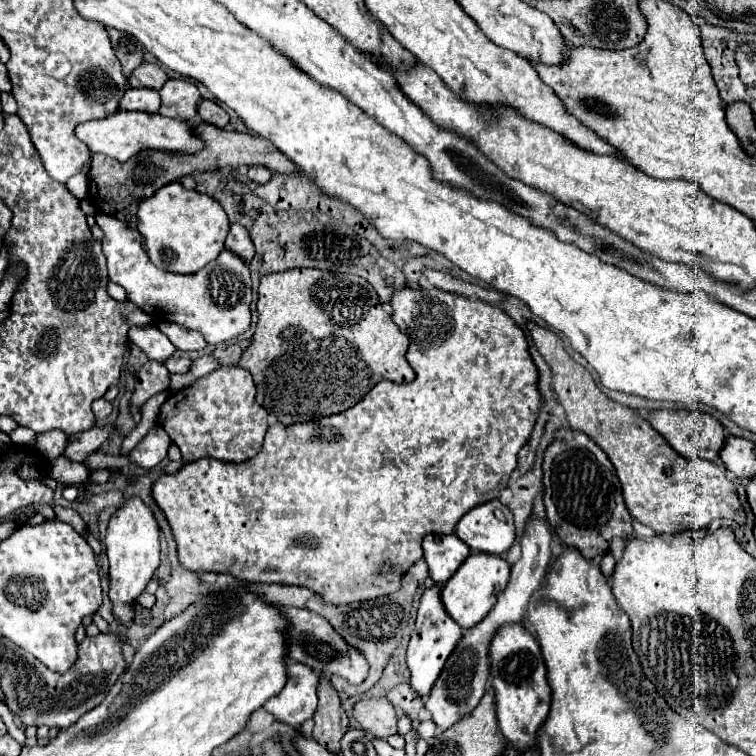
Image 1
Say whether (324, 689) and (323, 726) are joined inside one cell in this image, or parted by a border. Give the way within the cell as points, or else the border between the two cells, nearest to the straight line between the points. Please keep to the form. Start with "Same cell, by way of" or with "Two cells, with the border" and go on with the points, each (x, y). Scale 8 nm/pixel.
Same cell, by way of (327, 708)

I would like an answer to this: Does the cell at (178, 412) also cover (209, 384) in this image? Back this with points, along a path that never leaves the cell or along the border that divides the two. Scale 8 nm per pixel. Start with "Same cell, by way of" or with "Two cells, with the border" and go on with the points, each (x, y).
Same cell, by way of (191, 394)

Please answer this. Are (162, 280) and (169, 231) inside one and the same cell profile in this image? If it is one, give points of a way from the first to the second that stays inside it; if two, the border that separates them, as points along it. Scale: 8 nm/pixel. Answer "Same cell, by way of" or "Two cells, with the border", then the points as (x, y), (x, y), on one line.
Two cells, with the border (137, 228), (141, 233), (145, 252), (157, 268), (172, 273), (192, 274), (204, 267)

